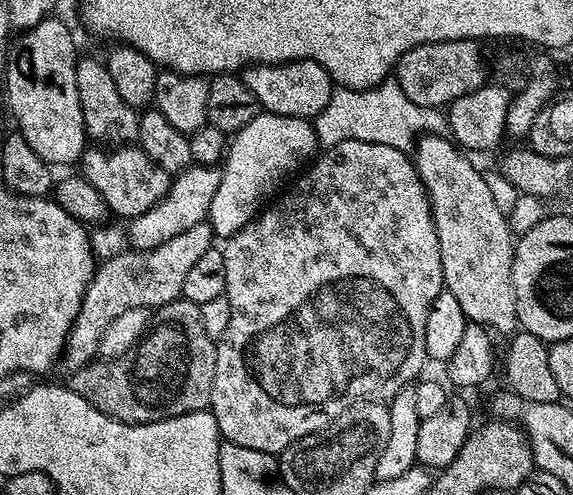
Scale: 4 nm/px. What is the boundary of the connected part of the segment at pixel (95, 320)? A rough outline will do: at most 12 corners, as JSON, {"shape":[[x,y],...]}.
{"shape":[[208,220],[104,258],[65,340],[72,371],[123,311],[178,300],[214,245]]}

